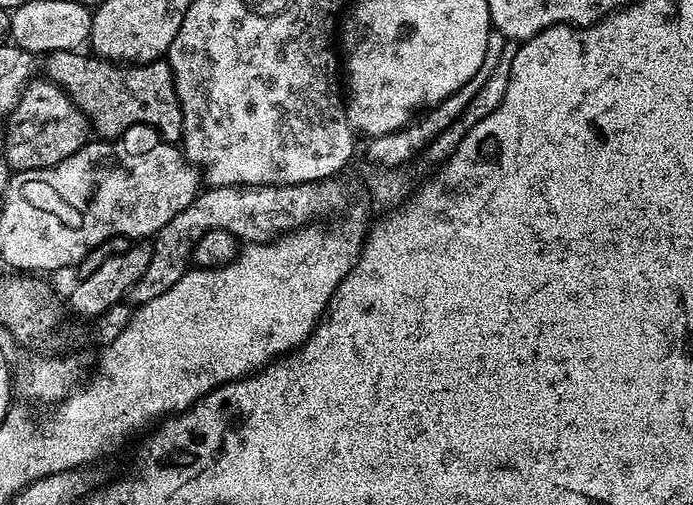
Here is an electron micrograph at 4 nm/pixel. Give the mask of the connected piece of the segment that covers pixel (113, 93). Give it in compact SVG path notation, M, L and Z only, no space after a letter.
M58 50L47 53L42 68L47 79L59 86L88 119L91 131L108 142L121 139L123 132L135 124L149 124L161 132L167 143L179 145L182 134L182 110L174 86L174 74L167 59L152 60L149 64L125 66L120 62L102 60L95 54L83 56L83 51Z

